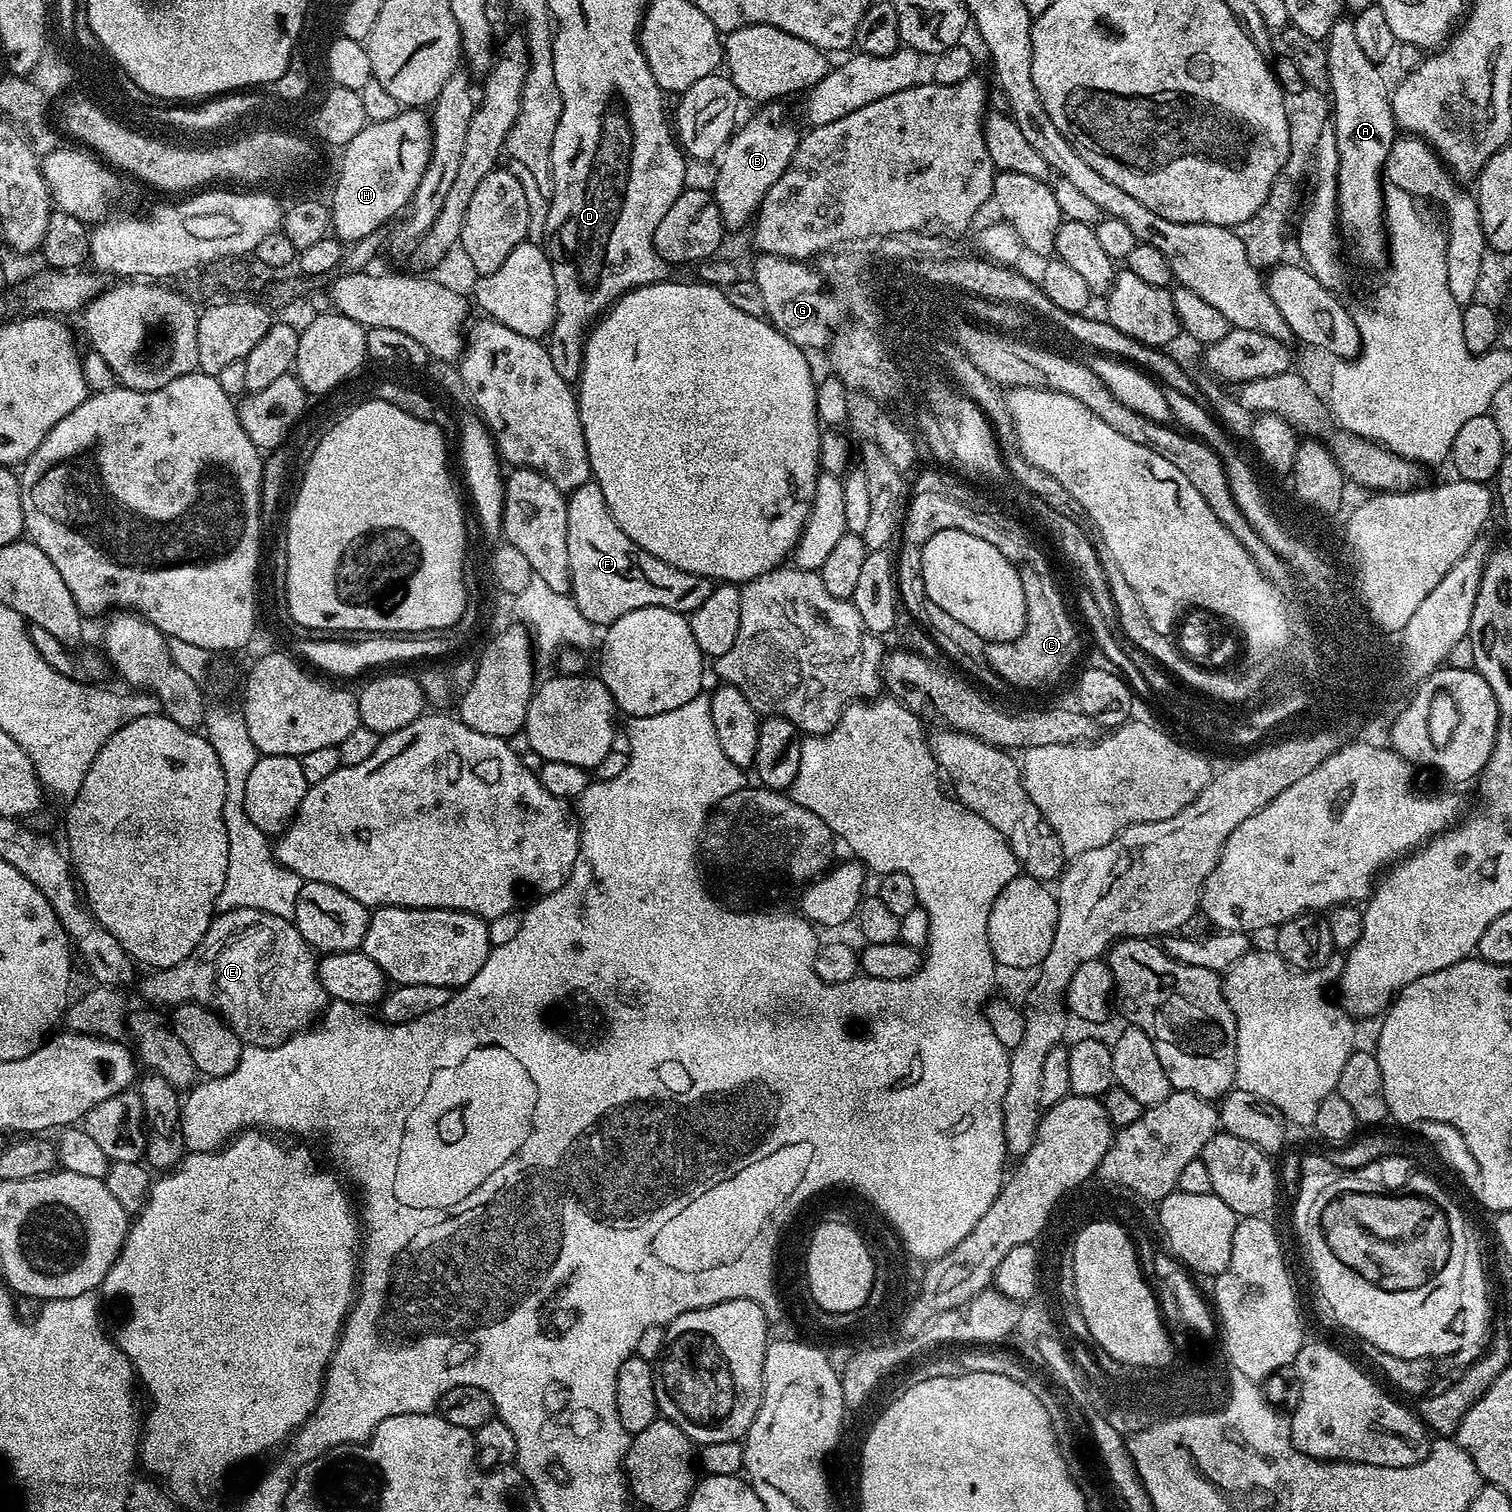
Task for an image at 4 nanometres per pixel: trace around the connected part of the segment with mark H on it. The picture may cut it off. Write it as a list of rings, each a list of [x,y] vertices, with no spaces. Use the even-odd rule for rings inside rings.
[[[401,110],[394,118],[386,118],[386,122],[369,122],[364,125],[362,130],[358,130],[358,134],[354,134],[354,138],[350,138],[349,145],[344,152],[339,153],[338,164],[340,164],[340,177],[336,180],[336,189],[332,192],[332,200],[330,199],[330,211],[332,214],[331,231],[337,240],[345,245],[351,246],[357,240],[366,238],[367,236],[377,235],[387,220],[394,216],[399,217],[401,213],[407,209],[412,202],[414,190],[418,190],[418,182],[422,182],[422,174],[426,174],[426,166],[430,162],[430,154],[432,153],[432,126],[429,117],[420,110]]]

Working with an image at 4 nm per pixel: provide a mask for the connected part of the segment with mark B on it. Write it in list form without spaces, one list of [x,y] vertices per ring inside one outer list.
[[[768,102],[748,121],[737,127],[733,137],[718,157],[716,168],[716,185],[711,185],[712,197],[716,199],[718,210],[722,214],[725,229],[740,228],[755,217],[766,190],[782,178],[794,150],[798,146],[801,133],[788,121],[788,112],[783,103]]]

